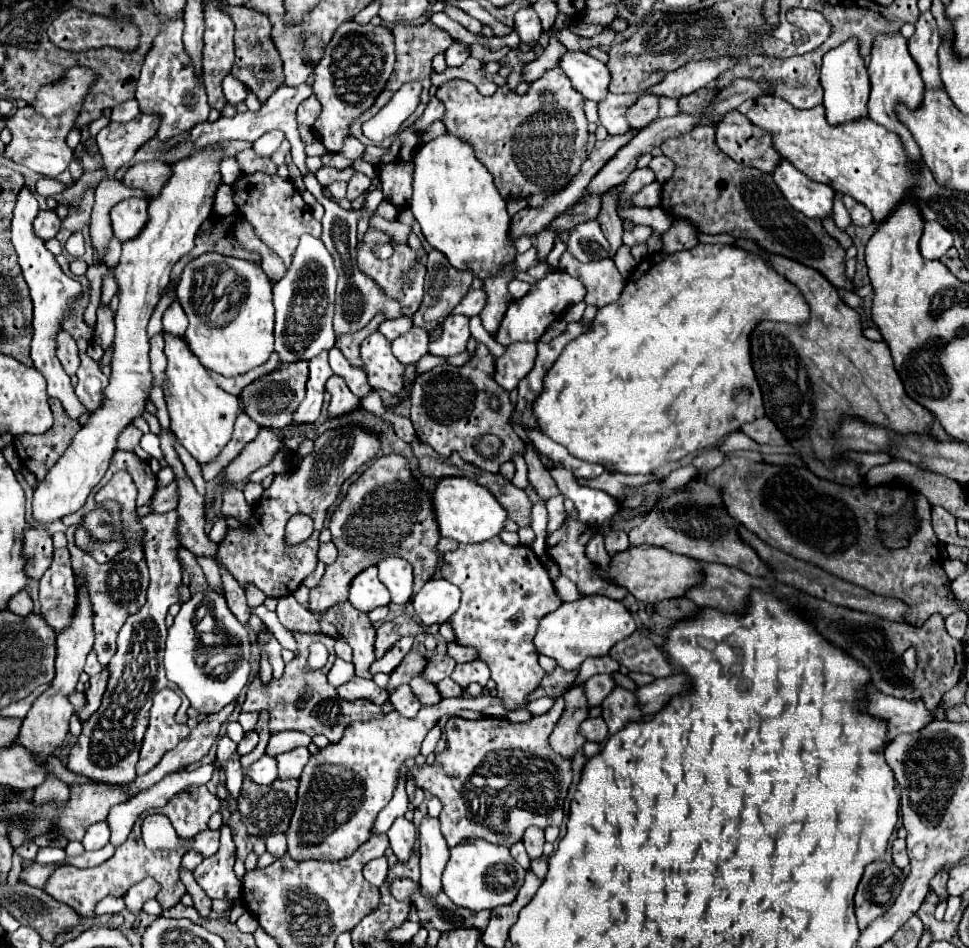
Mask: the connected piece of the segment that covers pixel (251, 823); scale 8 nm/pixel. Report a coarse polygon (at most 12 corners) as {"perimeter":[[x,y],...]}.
{"perimeter":[[248,777],[238,813],[248,835],[284,833],[296,805],[296,779],[256,785]]}

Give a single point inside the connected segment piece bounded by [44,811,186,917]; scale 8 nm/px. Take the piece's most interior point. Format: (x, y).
(80, 888)

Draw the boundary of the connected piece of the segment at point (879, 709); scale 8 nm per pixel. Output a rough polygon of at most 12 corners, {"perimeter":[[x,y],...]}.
{"perimeter":[[870,691],[870,713],[890,721],[890,739],[918,733],[932,711],[908,701]]}

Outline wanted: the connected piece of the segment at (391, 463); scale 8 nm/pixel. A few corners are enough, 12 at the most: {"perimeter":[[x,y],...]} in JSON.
{"perimeter":[[400,455],[350,485],[328,529],[338,559],[310,609],[346,601],[378,551],[414,567],[414,593],[436,573],[430,495]]}

